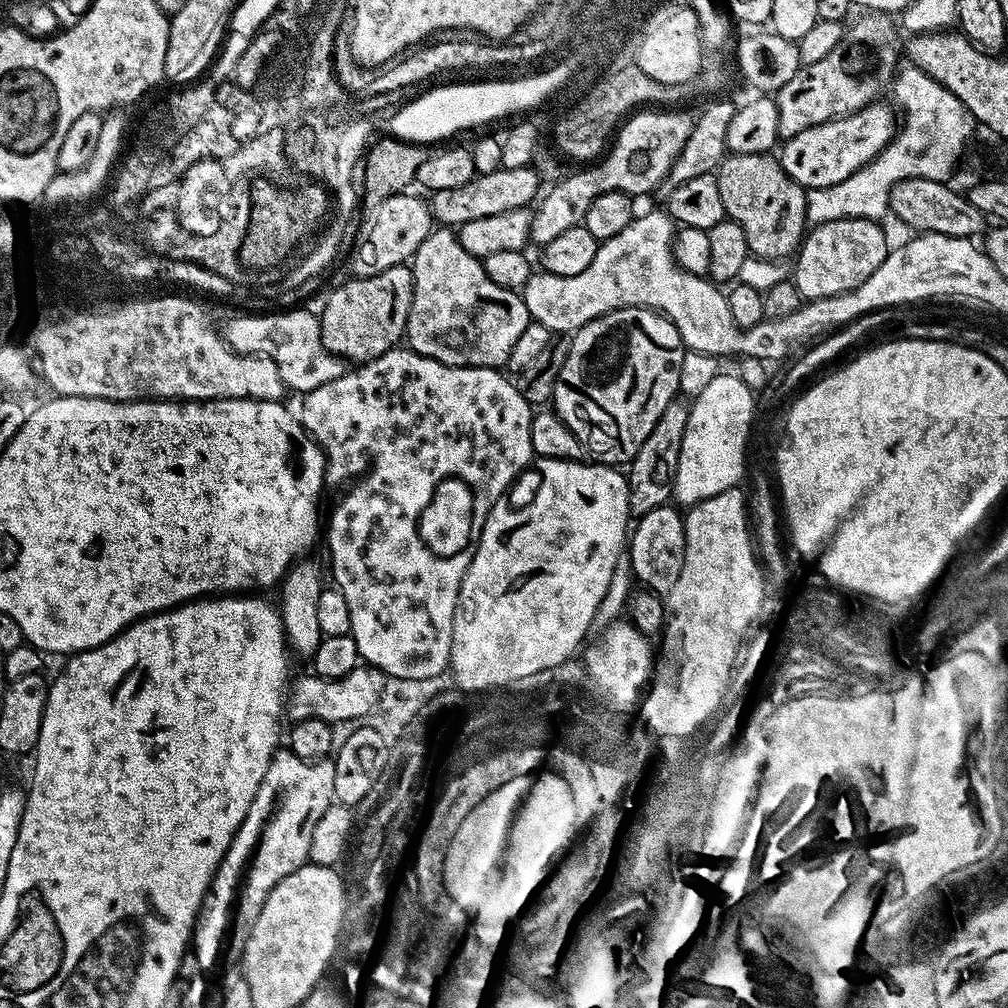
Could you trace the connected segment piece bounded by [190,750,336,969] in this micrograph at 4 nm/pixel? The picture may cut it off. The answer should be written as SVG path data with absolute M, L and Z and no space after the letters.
M277 750L268 764L266 774L254 794L254 802L250 802L250 810L246 810L246 818L238 826L222 862L216 867L208 893L200 906L200 915L196 917L196 926L190 941L197 965L201 969L216 968L227 960L239 961L244 955L244 947L252 933L254 922L258 922L258 914L262 914L262 906L266 898L294 870L309 863L308 851L310 838L314 838L314 826L318 826L318 818L326 814L328 807L336 800L336 765L331 759L303 760L287 750Z

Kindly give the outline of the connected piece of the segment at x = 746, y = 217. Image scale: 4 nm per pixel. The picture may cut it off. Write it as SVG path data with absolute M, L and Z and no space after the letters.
M738 152L735 154L725 155L724 159L720 161L720 167L715 173L716 181L718 182L718 191L722 194L722 206L724 207L724 215L727 219L738 222L738 226L742 226L742 234L746 234L746 242L748 243L748 251L753 257L770 260L773 262L783 261L783 256L791 257L793 253L799 249L805 235L806 235L806 221L808 215L806 214L806 198L807 191L798 182L794 182L790 178L790 174L786 174L786 170L782 170L779 159L775 155L767 152Z

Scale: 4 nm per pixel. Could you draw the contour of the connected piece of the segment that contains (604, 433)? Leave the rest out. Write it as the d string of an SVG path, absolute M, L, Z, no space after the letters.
M616 308L613 312L606 313L605 316L594 318L589 324L583 324L571 337L571 342L568 357L558 374L556 385L552 391L551 403L554 405L554 411L557 416L562 418L564 425L575 434L578 442L582 442L582 446L586 449L589 457L609 466L627 465L638 454L642 442L646 442L646 434L650 434L650 430L654 430L654 426L662 418L662 410L666 410L666 406L671 404L674 397L680 392L680 363L683 360L685 349L680 343L678 330L666 317L660 315L659 312L652 311L650 308Z

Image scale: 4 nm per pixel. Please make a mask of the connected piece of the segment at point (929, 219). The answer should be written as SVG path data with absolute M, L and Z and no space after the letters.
M906 178L898 182L888 195L888 212L896 215L913 233L933 232L954 238L980 238L990 220L970 202L963 191L955 192L947 183L930 178Z

